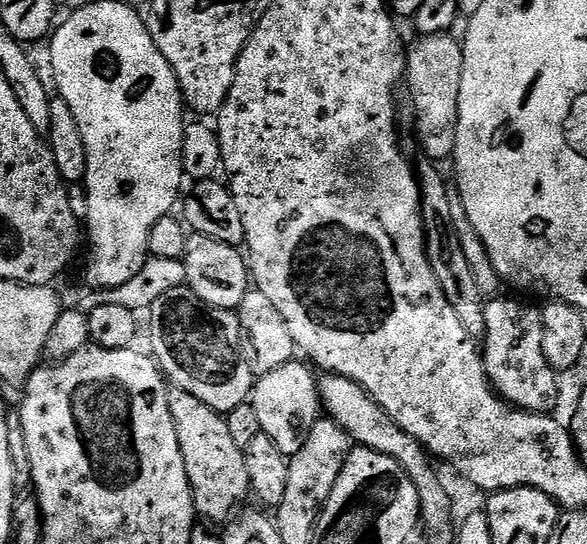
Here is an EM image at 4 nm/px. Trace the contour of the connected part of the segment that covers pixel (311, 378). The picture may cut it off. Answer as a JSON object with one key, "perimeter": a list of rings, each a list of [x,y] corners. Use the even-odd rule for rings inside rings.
{"perimeter":[[[300,363],[278,366],[278,370],[270,370],[270,374],[260,376],[255,381],[250,397],[254,411],[258,414],[260,431],[266,434],[266,438],[272,439],[278,445],[278,450],[282,450],[282,454],[289,458],[302,450],[306,438],[310,438],[310,430],[314,430],[322,418],[317,373],[307,363]]]}

